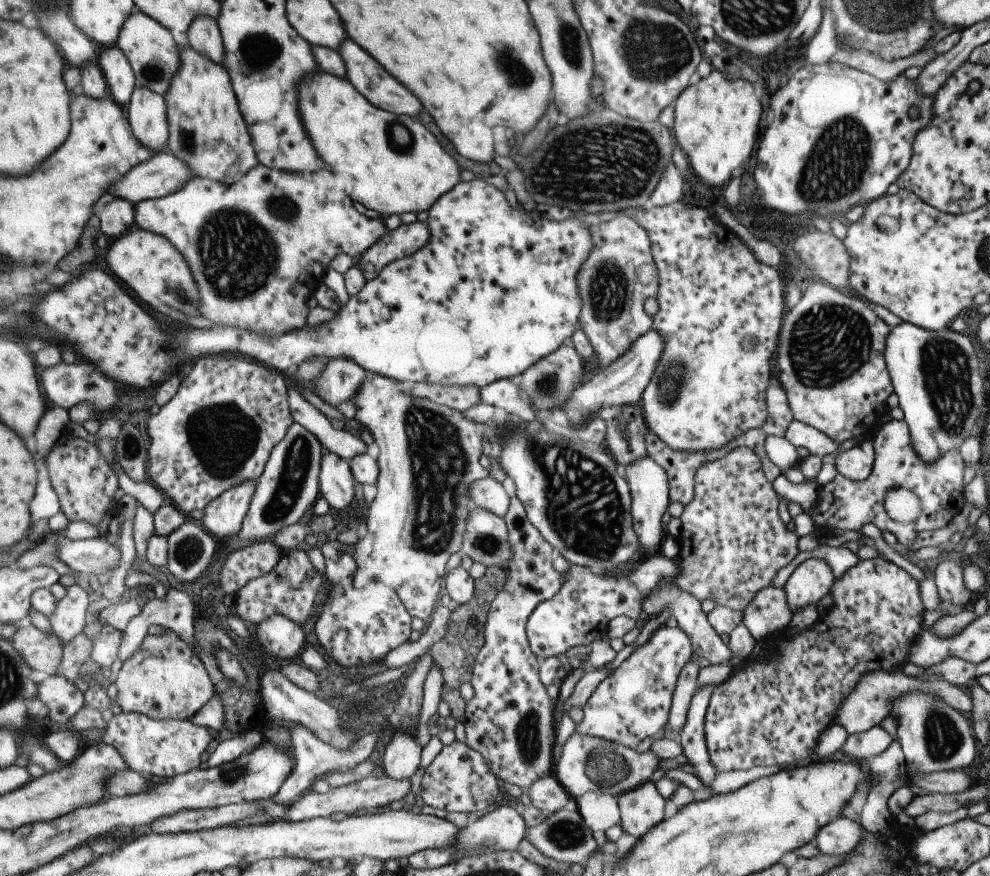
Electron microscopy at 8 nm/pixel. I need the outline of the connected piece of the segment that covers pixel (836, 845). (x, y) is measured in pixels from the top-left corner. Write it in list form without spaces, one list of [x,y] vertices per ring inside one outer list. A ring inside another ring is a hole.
[[[844,817],[831,820],[815,834],[815,847],[820,855],[845,855],[859,844],[859,826]]]

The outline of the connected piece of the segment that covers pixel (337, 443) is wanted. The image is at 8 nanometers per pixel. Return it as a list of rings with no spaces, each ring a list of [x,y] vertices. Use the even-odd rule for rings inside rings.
[[[288,388],[287,401],[292,421],[305,428],[319,442],[323,452],[349,462],[355,456],[371,451],[349,432],[332,428],[329,419],[308,404],[297,389]]]

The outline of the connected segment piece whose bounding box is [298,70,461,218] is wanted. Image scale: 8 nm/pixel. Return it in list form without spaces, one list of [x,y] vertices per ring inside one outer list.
[[[318,70],[317,75],[305,79],[298,87],[298,112],[317,155],[325,162],[326,169],[342,184],[347,197],[365,209],[374,210],[380,218],[391,215],[399,217],[408,212],[427,212],[443,194],[460,182],[461,169],[439,146],[431,132],[407,116],[393,116],[371,106],[347,80],[337,80],[335,76]]]

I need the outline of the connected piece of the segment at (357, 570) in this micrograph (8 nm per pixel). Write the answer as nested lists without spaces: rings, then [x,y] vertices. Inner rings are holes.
[[[378,377],[374,382],[366,379],[353,398],[357,404],[353,419],[366,427],[374,441],[378,476],[374,484],[377,494],[368,503],[362,532],[351,548],[355,565],[352,586],[357,589],[365,589],[370,583],[387,586],[395,592],[410,618],[427,623],[436,608],[446,563],[453,553],[461,550],[466,519],[472,506],[470,485],[488,477],[488,471],[478,462],[483,425],[468,422],[461,413],[447,406],[413,399],[407,389],[406,384]]]

